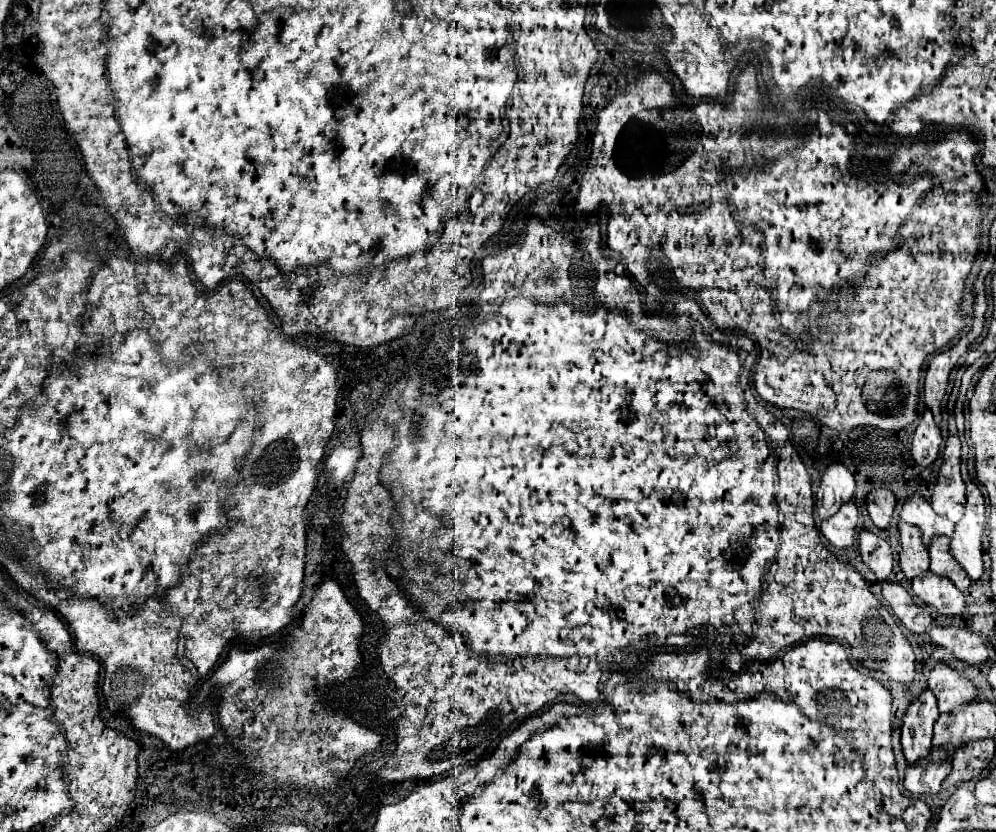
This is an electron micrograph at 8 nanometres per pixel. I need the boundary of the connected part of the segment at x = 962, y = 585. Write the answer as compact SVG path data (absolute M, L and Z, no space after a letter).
M932 538L932 546L928 546L928 552L930 552L930 570L948 576L960 592L966 592L970 586L970 578L960 570L960 566L956 566L956 560L950 554L950 540Z

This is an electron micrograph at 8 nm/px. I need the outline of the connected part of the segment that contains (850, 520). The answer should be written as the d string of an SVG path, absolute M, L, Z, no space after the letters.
M852 500L844 502L844 506L840 506L840 512L828 518L828 522L822 522L820 530L834 548L848 548L852 546L856 526L858 526L858 508L856 502Z

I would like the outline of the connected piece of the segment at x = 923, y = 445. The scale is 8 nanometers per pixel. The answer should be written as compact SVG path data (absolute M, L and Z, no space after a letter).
M922 408L920 422L914 432L912 450L910 450L914 462L920 466L930 466L938 456L940 442L942 442L942 434L940 434L940 428L934 424L932 412L928 408Z

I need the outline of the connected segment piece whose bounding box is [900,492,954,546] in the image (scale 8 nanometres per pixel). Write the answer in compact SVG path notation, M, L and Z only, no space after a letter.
M914 492L906 498L906 502L900 510L900 518L902 518L902 522L908 522L922 530L922 538L924 538L926 546L930 544L932 536L936 536L936 534L952 536L952 532L954 532L954 524L940 518L940 514L936 514L932 510L930 500L924 498L920 492Z

